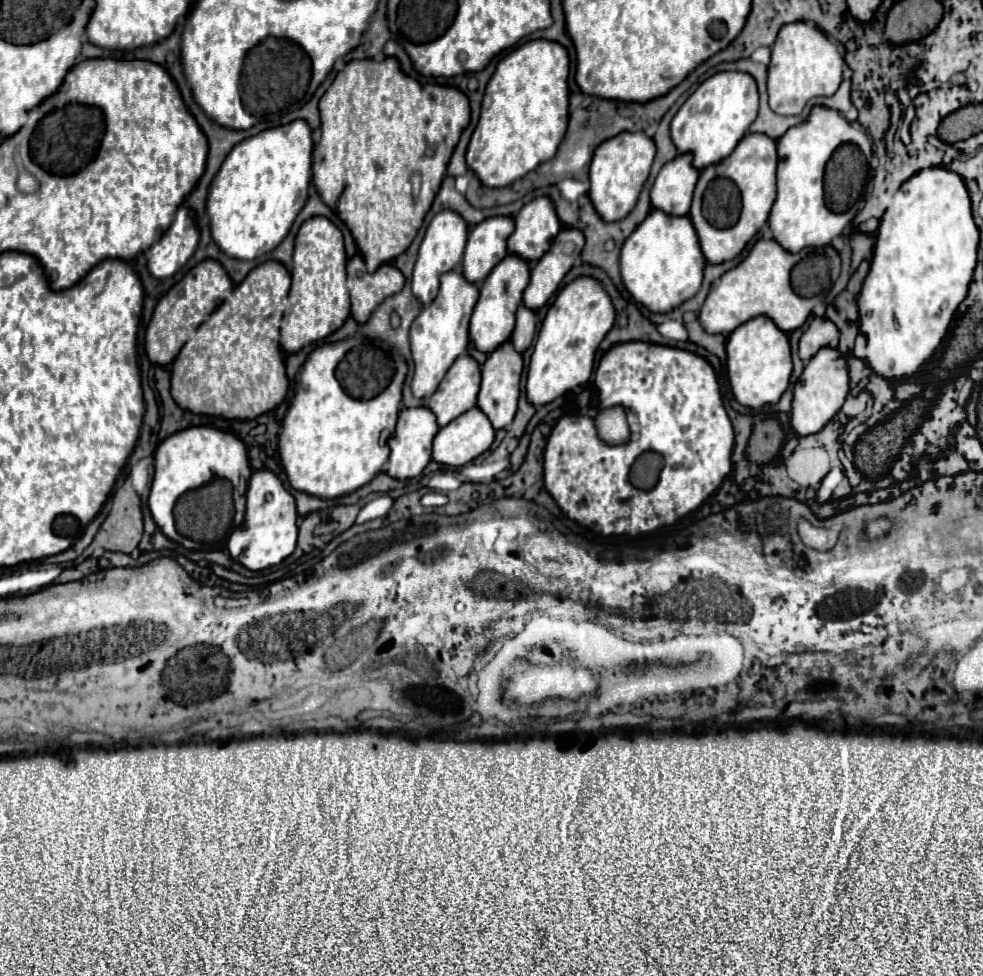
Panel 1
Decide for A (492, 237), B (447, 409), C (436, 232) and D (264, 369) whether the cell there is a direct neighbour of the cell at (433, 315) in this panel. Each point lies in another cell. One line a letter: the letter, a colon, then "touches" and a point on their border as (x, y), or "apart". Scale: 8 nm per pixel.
A: touches (466, 278)
B: touches (445, 373)
C: touches (439, 286)
D: apart

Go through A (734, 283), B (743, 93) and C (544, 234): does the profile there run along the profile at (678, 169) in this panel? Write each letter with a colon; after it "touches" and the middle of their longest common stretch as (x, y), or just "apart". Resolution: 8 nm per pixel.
A: apart
B: touches (691, 160)
C: apart

